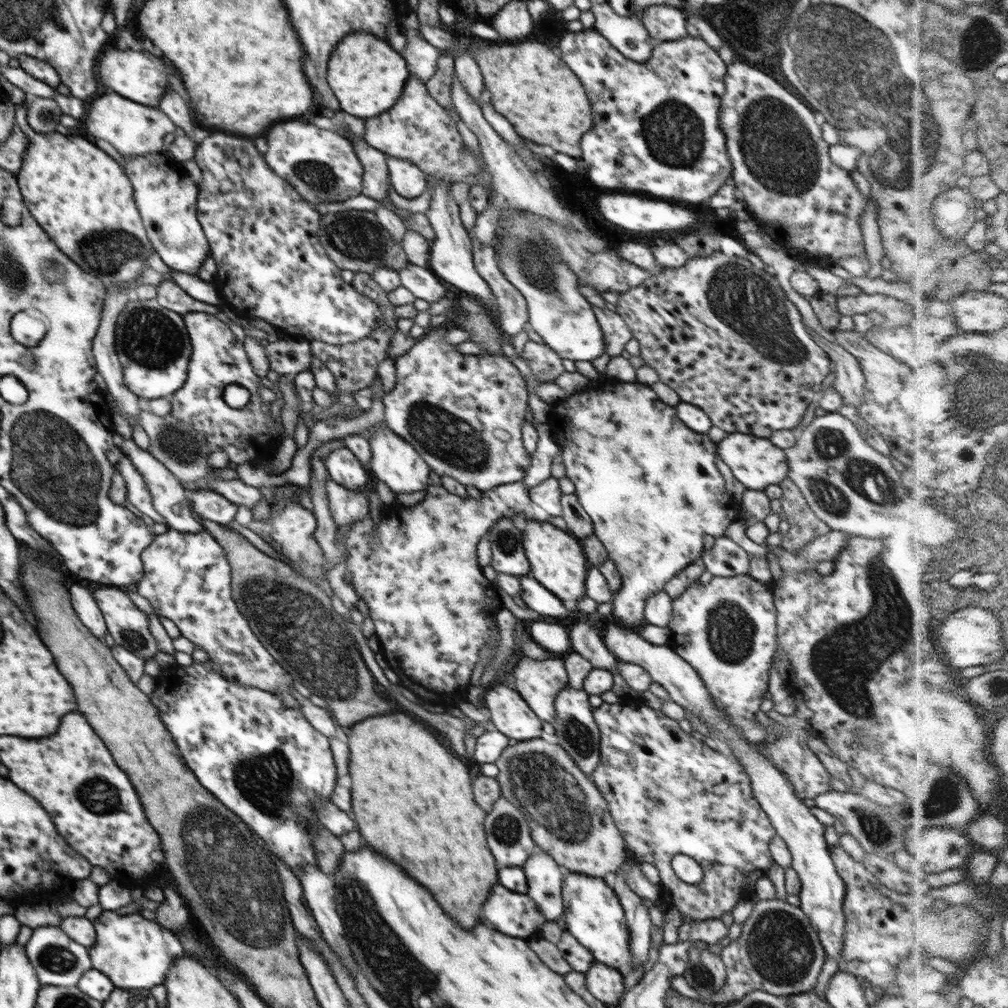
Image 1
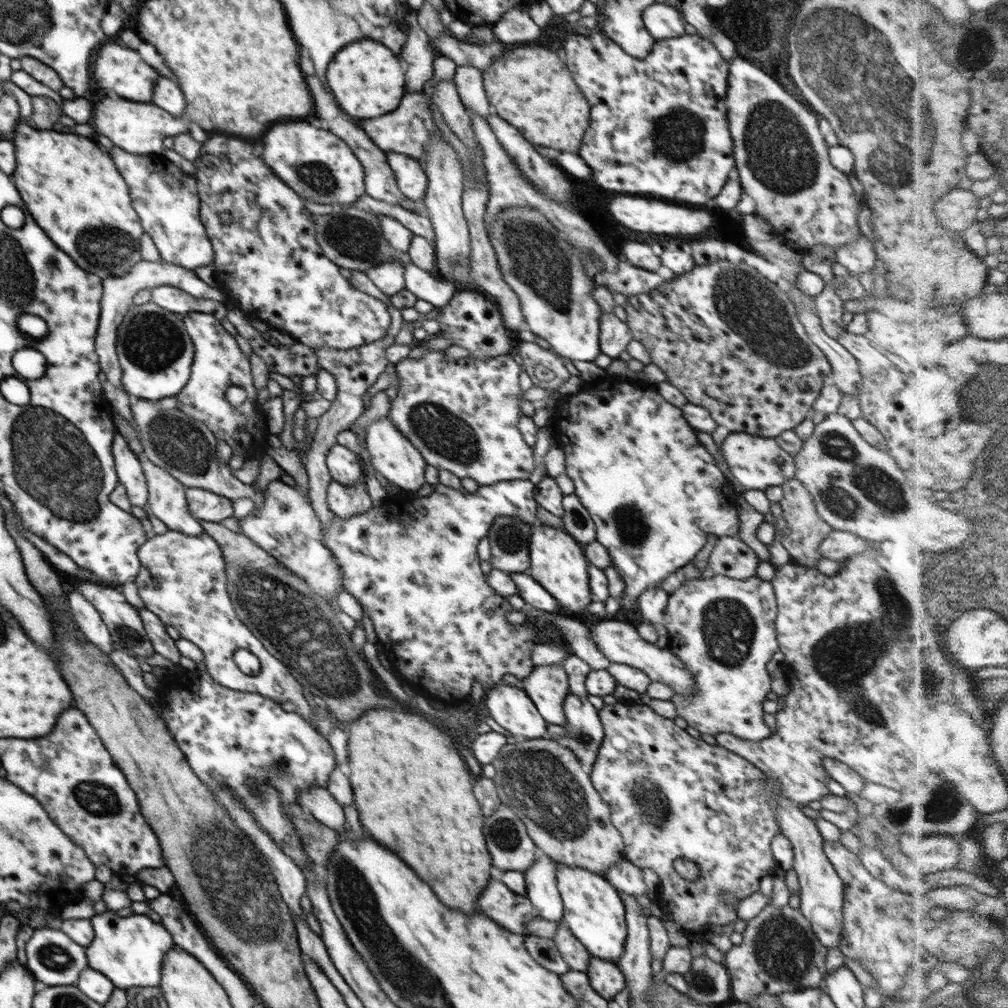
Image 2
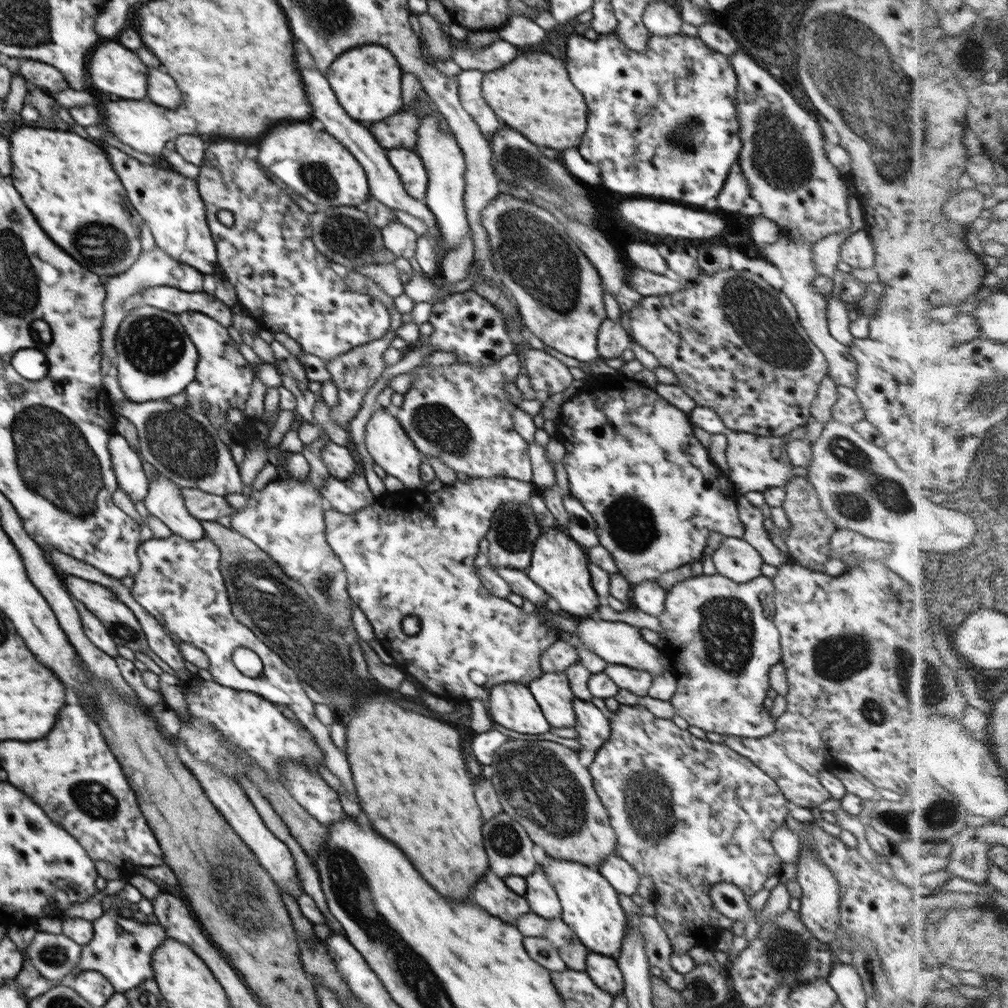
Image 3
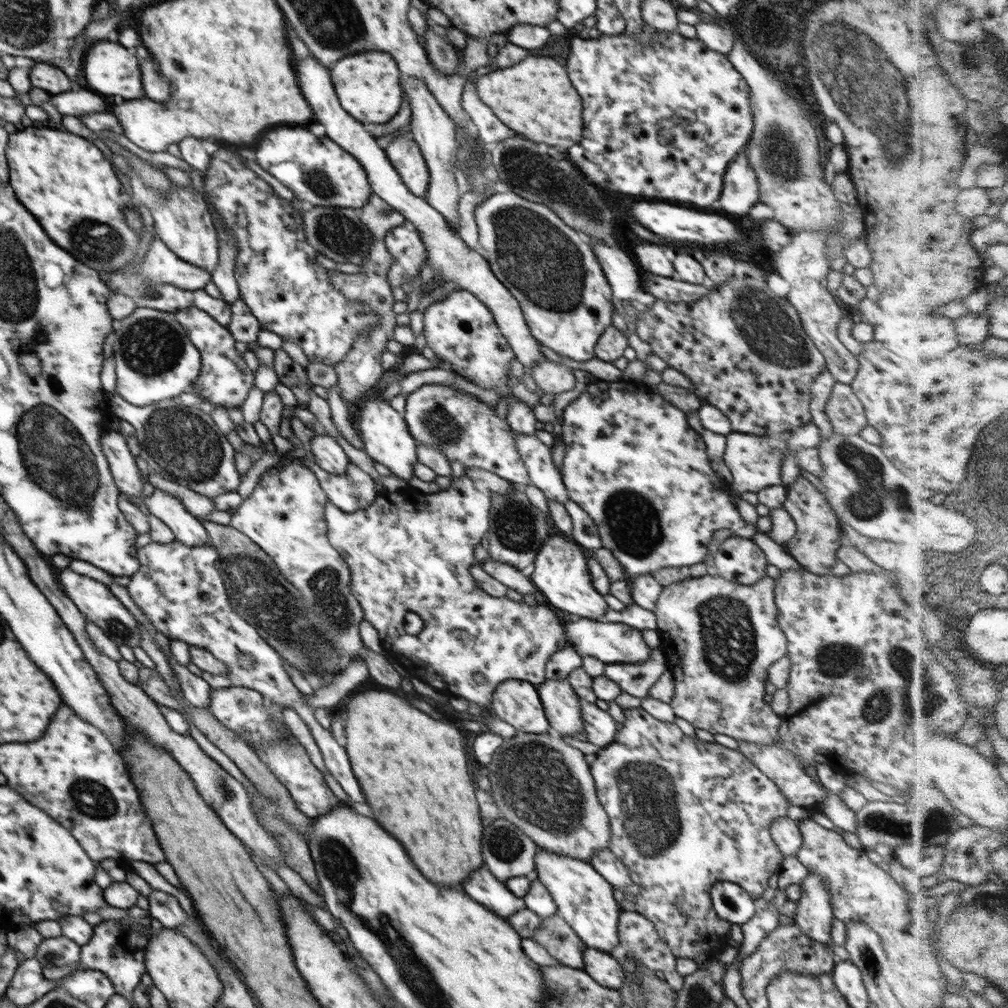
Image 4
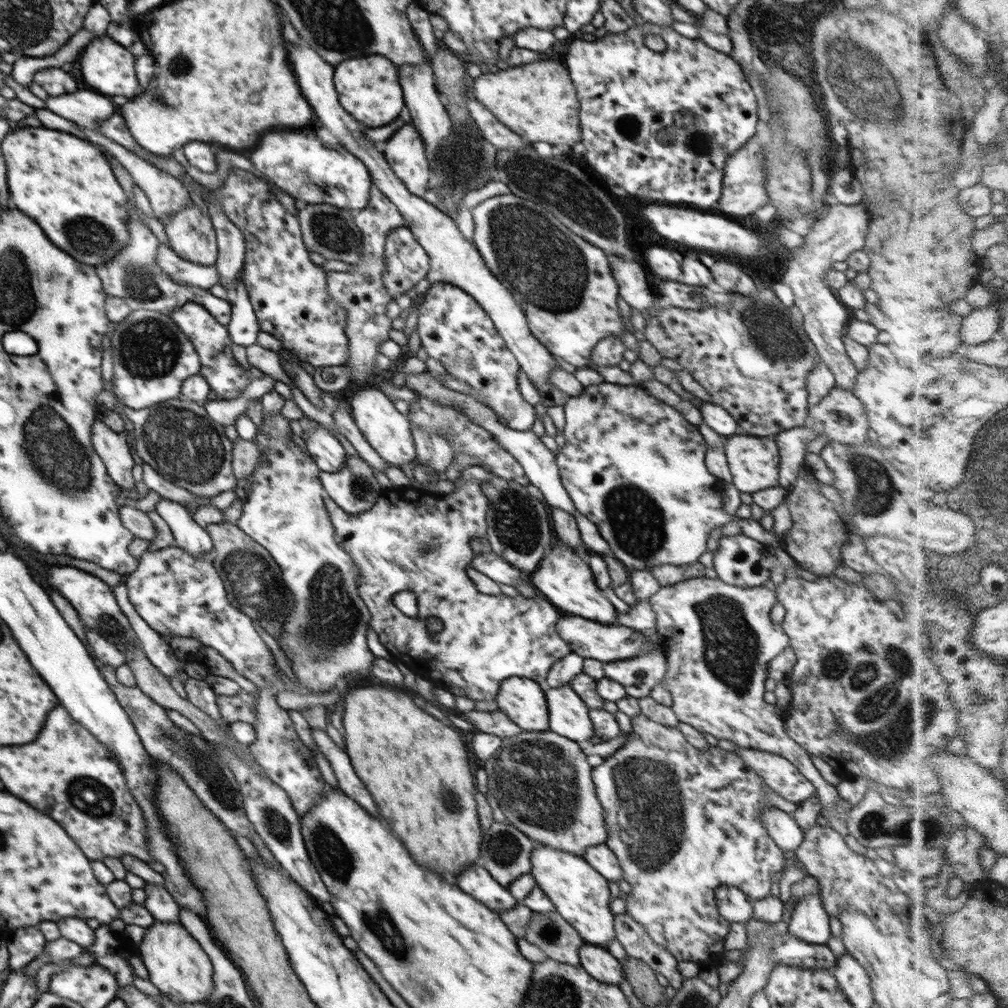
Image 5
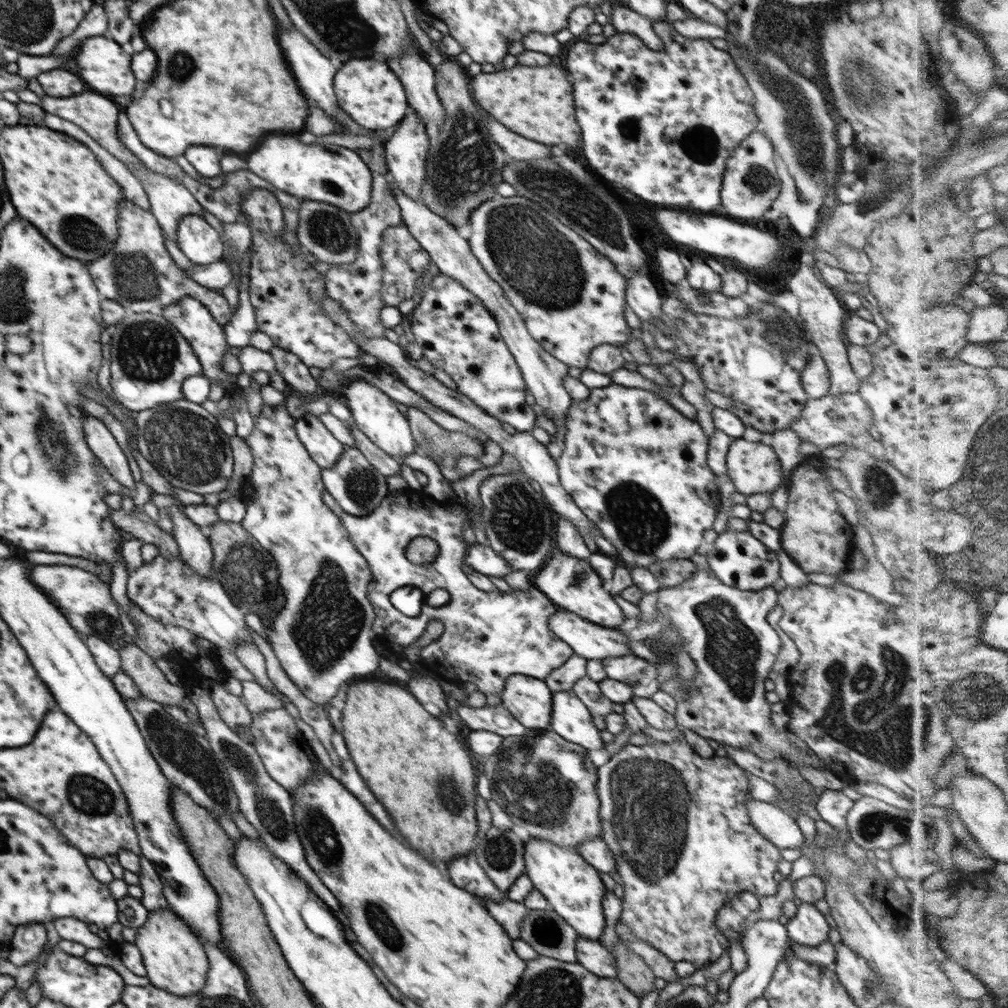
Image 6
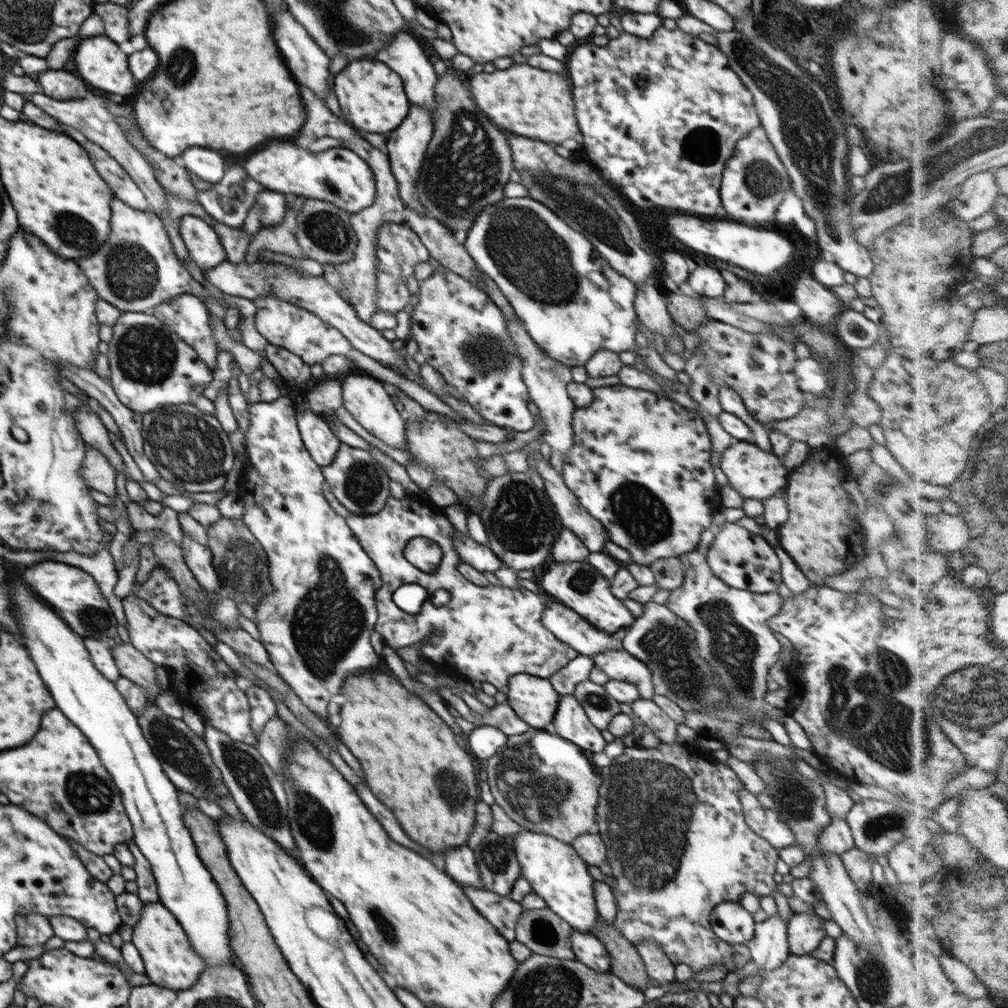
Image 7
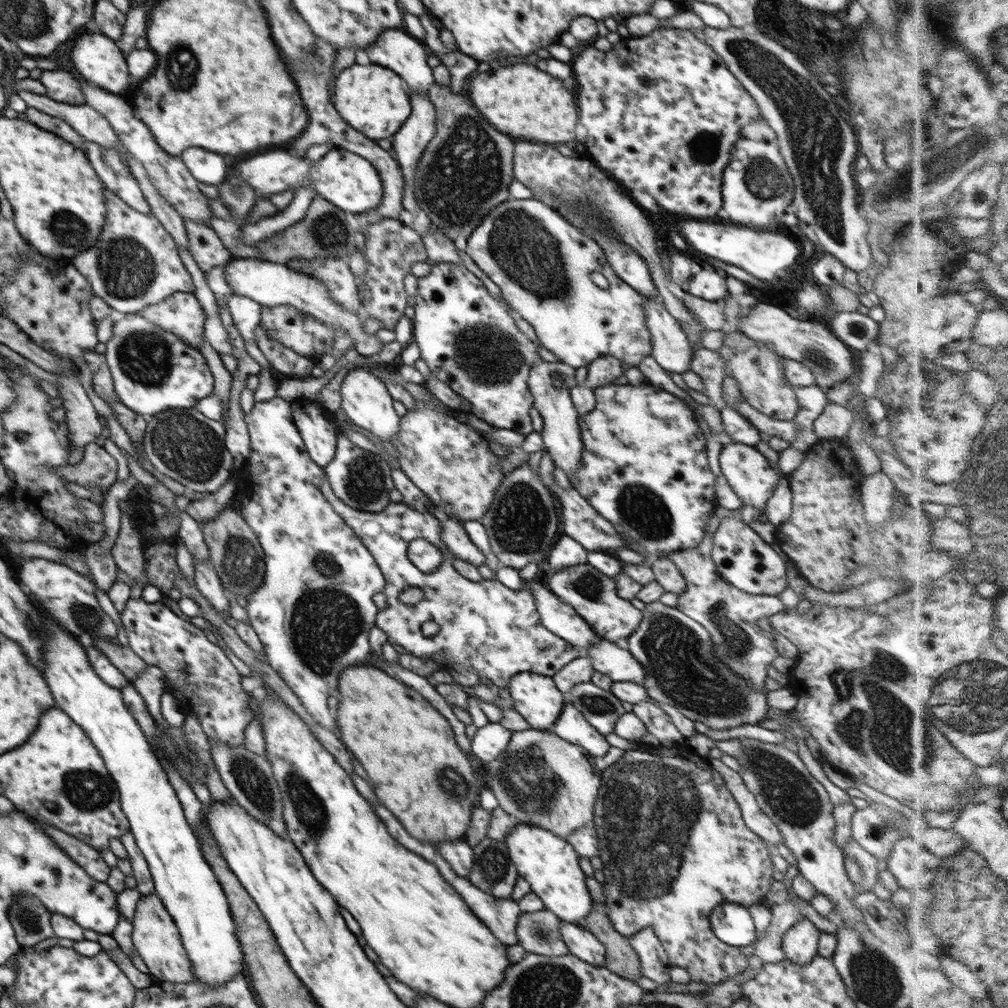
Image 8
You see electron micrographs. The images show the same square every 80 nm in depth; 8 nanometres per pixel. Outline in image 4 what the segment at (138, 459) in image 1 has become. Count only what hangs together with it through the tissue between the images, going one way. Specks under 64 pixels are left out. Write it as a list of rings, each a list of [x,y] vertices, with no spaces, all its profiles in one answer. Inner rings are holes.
[[[156,488],[148,499],[142,499],[148,510],[174,533],[175,541],[188,547],[210,544],[204,525],[186,510],[181,500]]]

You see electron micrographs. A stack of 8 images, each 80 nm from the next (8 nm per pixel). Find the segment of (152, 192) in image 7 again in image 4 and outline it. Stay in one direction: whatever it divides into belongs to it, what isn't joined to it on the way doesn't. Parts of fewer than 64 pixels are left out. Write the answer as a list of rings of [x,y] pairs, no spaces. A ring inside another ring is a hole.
[[[78,89],[74,92],[64,92],[58,96],[52,96],[50,104],[66,116],[80,116],[80,114],[92,114],[92,112],[106,112],[110,104],[106,106],[104,98],[100,98],[98,94],[92,94],[88,90]]]

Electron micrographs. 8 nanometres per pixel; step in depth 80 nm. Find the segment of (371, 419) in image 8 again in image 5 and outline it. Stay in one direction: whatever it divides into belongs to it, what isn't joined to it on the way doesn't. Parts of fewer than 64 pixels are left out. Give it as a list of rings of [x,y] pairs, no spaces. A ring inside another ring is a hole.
[[[372,385],[356,389],[353,393],[350,398],[352,418],[370,446],[390,465],[398,468],[415,460],[417,454],[411,431],[412,422],[407,418],[408,416],[404,416],[394,407],[393,399],[384,394],[383,390],[375,389]]]

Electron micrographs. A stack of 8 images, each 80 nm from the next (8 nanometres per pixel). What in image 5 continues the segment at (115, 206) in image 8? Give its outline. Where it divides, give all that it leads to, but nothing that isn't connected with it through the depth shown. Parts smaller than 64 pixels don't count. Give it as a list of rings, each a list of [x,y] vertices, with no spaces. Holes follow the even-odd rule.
[[[127,202],[129,212],[127,227],[129,232],[128,242],[120,252],[116,253],[109,261],[95,266],[95,271],[102,281],[105,293],[110,296],[118,296],[134,310],[150,310],[160,314],[169,314],[171,310],[186,304],[197,302],[219,322],[221,326],[227,326],[231,319],[231,302],[229,299],[218,298],[209,290],[195,286],[186,286],[172,280],[170,276],[161,271],[157,265],[158,238],[154,232],[142,221],[142,211],[134,208],[134,204]]]

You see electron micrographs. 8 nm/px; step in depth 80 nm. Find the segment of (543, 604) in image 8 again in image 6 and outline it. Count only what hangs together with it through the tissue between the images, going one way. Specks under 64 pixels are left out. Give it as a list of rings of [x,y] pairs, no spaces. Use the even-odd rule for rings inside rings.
[[[558,608],[549,620],[549,628],[566,641],[577,656],[591,659],[616,658],[630,652],[622,629],[610,629],[588,622],[573,612]]]

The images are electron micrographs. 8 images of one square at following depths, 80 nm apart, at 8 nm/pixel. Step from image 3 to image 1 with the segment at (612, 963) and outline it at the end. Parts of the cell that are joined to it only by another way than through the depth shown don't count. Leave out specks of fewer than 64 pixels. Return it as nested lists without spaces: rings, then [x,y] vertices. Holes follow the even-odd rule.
[[[595,961],[585,972],[586,988],[605,1006],[621,1001],[625,986],[618,970]]]

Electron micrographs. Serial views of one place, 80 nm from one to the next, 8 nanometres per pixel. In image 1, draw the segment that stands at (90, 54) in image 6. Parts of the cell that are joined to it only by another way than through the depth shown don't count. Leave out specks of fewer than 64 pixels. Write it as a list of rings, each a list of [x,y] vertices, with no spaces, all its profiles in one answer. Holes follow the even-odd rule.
[[[114,47],[106,50],[98,62],[98,77],[104,86],[108,86],[108,91],[111,90],[131,102],[157,109],[164,91],[170,88],[166,70],[162,70],[156,62],[152,62],[142,52],[130,49],[123,52]]]

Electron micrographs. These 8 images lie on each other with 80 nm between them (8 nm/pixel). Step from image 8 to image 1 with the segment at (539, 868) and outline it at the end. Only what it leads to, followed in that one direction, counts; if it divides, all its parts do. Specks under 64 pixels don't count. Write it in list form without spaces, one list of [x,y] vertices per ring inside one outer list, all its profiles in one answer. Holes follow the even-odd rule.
[[[568,872],[563,875],[561,893],[566,906],[563,912],[566,930],[592,953],[595,960],[616,970],[620,966],[634,968],[625,912],[610,880]]]

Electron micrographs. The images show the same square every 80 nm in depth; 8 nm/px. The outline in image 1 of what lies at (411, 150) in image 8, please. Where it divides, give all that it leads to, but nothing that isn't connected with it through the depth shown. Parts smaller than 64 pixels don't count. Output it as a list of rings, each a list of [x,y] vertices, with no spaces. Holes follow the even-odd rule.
[[[387,157],[388,178],[396,193],[406,199],[420,197],[426,189],[428,176],[409,160]]]

